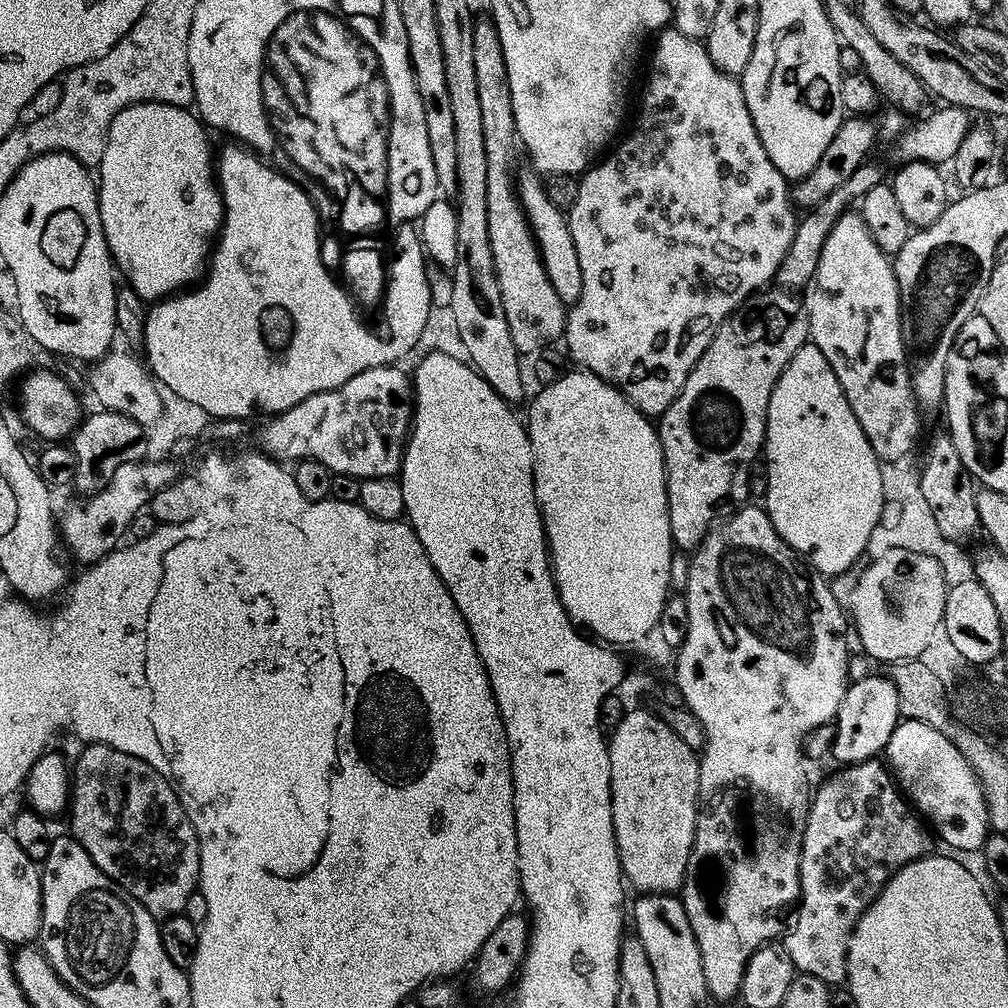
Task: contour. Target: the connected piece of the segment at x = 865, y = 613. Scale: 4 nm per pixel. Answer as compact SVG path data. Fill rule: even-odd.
M888 548L884 553L861 574L856 580L856 589L852 592L852 612L850 608L850 620L856 623L856 636L860 639L860 644L864 647L864 652L868 656L873 656L876 660L886 660L885 662L895 662L902 660L915 660L923 657L928 647L932 644L932 639L935 638L936 632L941 631L944 622L944 593L946 585L944 583L944 575L938 566L938 562L934 562L934 558L930 558L924 554L918 554L914 550L906 550L905 548Z

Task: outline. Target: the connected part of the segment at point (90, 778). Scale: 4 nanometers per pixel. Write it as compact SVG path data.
M94 744L85 747L85 749L85 752L77 758L76 764L74 760L74 775L70 780L70 813L72 812L71 835L84 847L86 854L90 854L90 858L96 863L98 870L105 872L115 884L122 886L125 892L132 895L142 906L146 906L146 910L151 916L167 918L169 916L181 915L181 913L187 909L184 907L187 906L188 899L191 898L192 892L194 896L200 882L200 843L196 837L194 826L182 806L182 802L176 797L176 789L173 788L172 783L170 783L166 777L155 772L145 760L134 758L122 750L105 748L103 744Z

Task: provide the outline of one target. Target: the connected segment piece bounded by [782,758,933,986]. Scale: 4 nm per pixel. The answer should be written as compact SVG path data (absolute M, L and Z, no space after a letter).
M879 759L863 760L836 771L840 772L834 773L817 792L815 789L808 806L800 847L800 913L796 916L796 925L787 929L782 940L797 973L818 978L829 986L843 985L847 981L852 931L865 910L876 901L888 879L911 860L919 860L933 851L929 829L894 783L891 771Z

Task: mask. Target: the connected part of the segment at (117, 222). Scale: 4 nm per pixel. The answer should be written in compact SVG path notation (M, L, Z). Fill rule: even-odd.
M149 102L147 104L131 104L129 108L121 110L114 118L114 122L108 131L108 137L104 140L104 153L98 165L98 171L100 171L100 180L98 176L98 199L102 230L108 243L108 252L112 255L119 275L137 292L144 302L162 300L187 289L205 271L206 261L213 251L214 241L217 239L224 219L224 205L217 181L214 179L214 156L208 153L207 134L209 135L205 125L188 108L179 108L173 104Z

